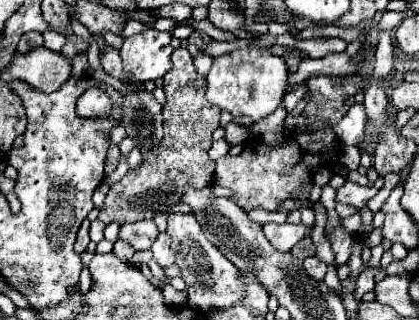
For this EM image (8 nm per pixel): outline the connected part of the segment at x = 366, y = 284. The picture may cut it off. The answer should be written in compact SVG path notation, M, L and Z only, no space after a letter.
M381 266L375 267L373 269L365 269L357 279L357 288L355 291L355 298L357 301L361 301L362 296L374 289L374 277L383 269Z

